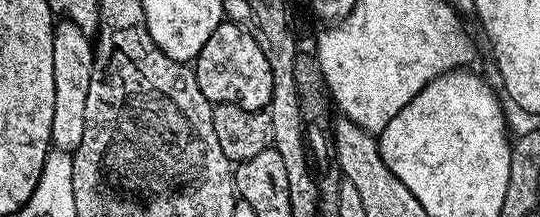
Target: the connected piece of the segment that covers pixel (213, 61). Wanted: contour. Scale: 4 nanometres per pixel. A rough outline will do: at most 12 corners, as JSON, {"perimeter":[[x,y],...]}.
{"perimeter":[[223,22],[195,71],[210,104],[268,109],[271,66],[259,42]]}

